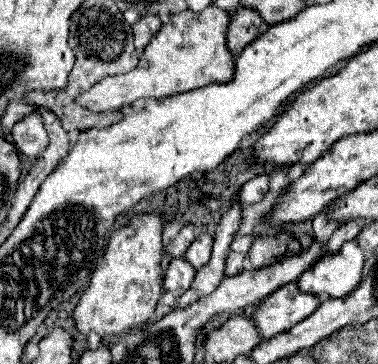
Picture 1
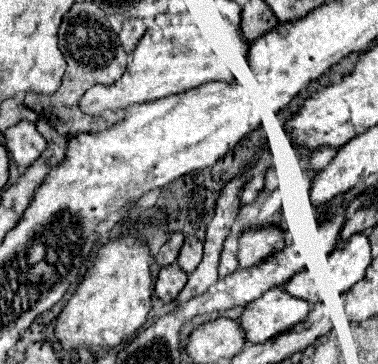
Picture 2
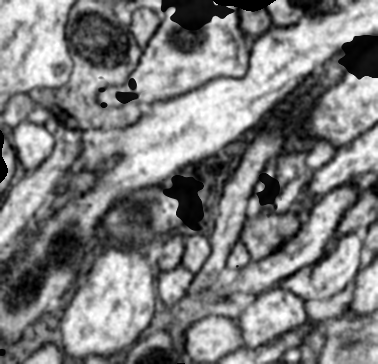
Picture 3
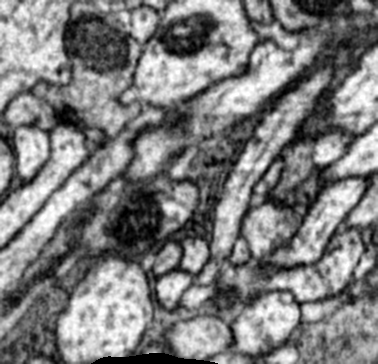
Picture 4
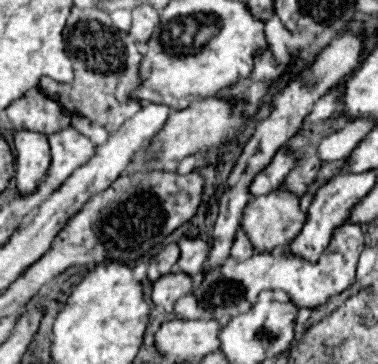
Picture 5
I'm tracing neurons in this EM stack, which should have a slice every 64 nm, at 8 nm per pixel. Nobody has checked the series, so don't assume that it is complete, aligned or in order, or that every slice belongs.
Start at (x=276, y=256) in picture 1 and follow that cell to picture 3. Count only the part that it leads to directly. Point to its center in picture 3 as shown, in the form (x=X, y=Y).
(x=262, y=238)

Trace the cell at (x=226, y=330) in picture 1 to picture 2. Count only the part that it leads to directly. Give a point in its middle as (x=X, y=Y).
(x=221, y=340)

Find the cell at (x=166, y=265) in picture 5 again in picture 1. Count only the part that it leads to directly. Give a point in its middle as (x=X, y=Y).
(x=175, y=249)

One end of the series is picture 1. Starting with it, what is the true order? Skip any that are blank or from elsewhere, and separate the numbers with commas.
1, 2, 3, 4, 5

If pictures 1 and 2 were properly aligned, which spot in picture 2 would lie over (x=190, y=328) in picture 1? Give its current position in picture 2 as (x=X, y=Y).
(x=185, y=330)

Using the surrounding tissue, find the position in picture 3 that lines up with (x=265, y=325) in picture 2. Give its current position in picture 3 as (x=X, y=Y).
(x=270, y=323)

